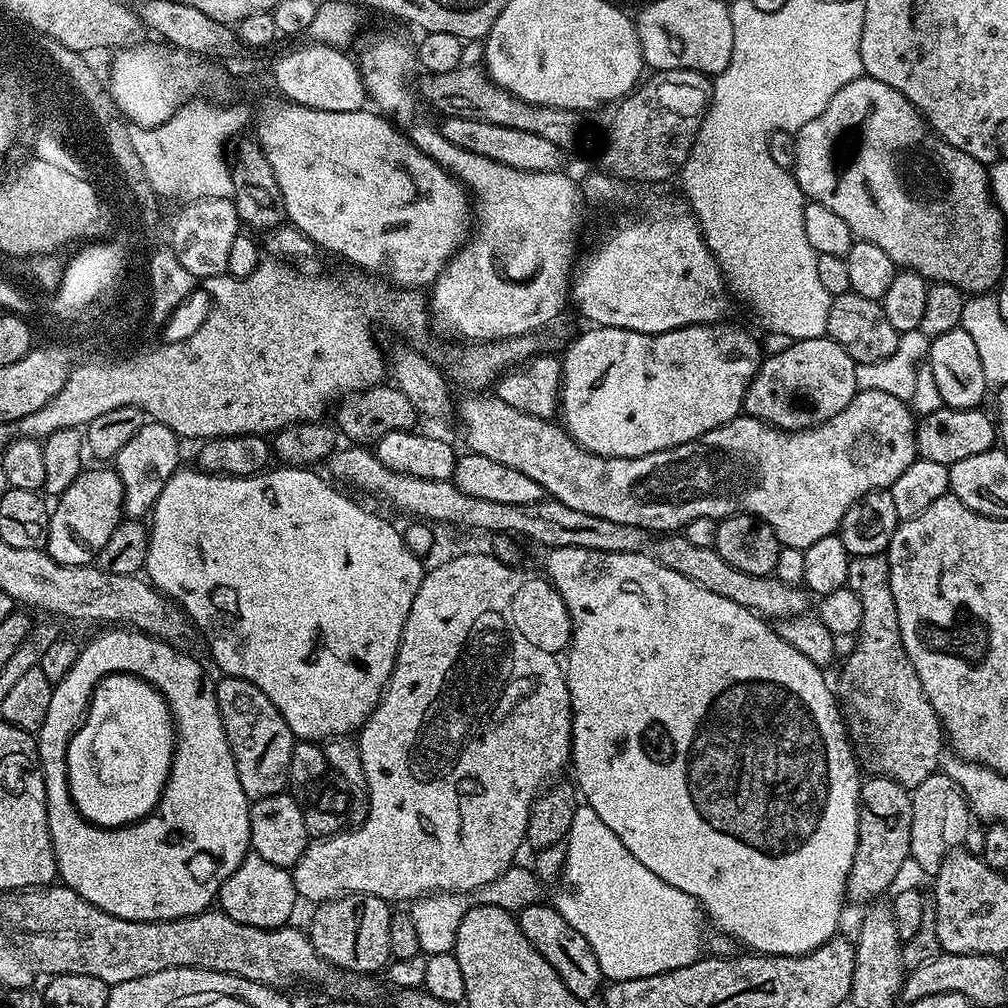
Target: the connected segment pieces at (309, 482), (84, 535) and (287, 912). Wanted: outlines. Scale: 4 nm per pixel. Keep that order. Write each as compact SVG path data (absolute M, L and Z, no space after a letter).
M276 466L273 472L264 470L252 476L218 476L192 468L181 467L168 479L156 500L156 507L150 513L148 556L144 560L144 568L152 587L175 601L197 629L209 628L216 632L212 636L212 660L221 668L219 671L226 676L254 682L254 686L258 686L258 690L262 690L262 694L266 694L266 698L278 706L293 737L323 742L331 740L333 736L347 736L363 728L384 689L388 687L388 680L396 665L402 630L406 626L414 594L418 594L420 583L424 580L426 568L420 565L423 564L421 557L408 549L399 527L387 524L382 517L347 500L338 489L331 488L316 473L319 471L312 468Z
M89 467L55 501L48 518L48 556L66 566L88 566L99 557L102 546L122 522L124 487L115 467Z
M249 854L226 878L220 887L218 897L219 911L225 916L234 918L234 922L242 922L246 926L259 928L283 928L289 923L292 911L298 905L296 883L292 881L291 871L282 866L274 866L274 862L266 862L266 858Z

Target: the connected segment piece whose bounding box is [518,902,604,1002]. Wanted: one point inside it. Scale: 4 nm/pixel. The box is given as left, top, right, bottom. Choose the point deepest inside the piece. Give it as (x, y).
(550, 934)

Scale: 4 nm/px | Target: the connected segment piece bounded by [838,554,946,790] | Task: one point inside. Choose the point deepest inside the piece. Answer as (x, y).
(895, 733)

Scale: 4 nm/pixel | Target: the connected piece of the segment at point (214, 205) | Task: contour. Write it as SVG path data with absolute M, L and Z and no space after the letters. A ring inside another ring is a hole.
M206 198L191 200L177 216L173 224L172 246L178 262L197 278L223 276L228 271L226 262L234 238L241 235L242 225L236 203L230 198Z

